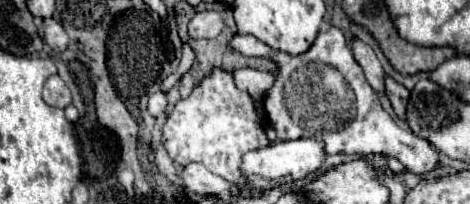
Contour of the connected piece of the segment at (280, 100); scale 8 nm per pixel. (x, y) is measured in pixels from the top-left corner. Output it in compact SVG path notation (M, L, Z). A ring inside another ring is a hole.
M330 27L320 33L314 45L302 55L286 55L272 51L252 35L234 35L230 45L246 57L260 55L278 63L278 77L264 97L264 111L274 127L278 141L290 139L320 139L326 143L326 153L372 153L398 159L410 173L426 175L440 167L438 151L424 139L396 125L382 109L376 91L364 77L340 29Z

